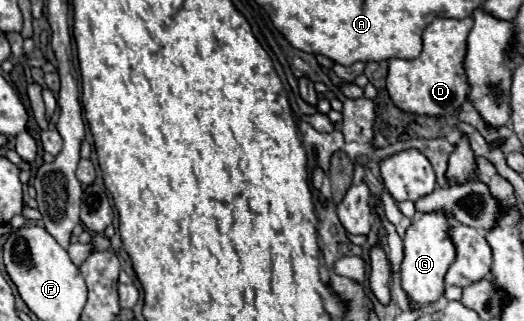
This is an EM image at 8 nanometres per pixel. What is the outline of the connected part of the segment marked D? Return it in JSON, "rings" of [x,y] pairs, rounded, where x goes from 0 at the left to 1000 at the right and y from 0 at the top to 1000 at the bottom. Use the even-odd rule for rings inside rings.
{"rings":[[[832,53],[805,103],[809,153],[794,184],[744,184],[737,277],[748,315],[767,340],[798,358],[859,358],[870,352],[893,296],[889,227],[882,190],[889,178],[889,115],[901,90],[901,53],[855,59]]]}

